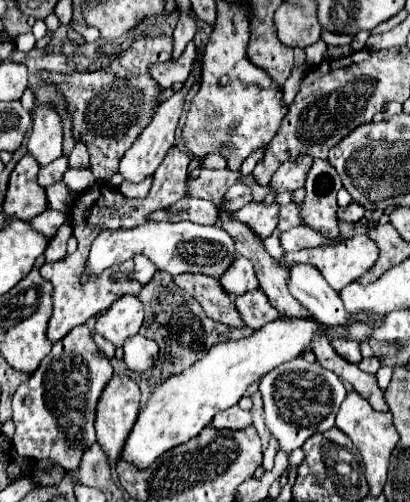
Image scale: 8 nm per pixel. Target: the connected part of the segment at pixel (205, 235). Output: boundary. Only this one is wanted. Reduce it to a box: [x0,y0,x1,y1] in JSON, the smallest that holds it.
[81,222,235,282]

